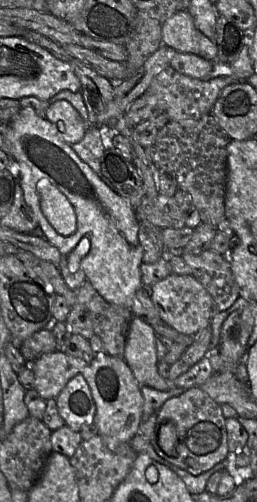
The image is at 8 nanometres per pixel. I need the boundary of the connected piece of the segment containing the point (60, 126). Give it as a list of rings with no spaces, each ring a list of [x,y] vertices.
[[[64,99],[58,100],[48,107],[46,119],[52,124],[58,137],[69,145],[79,142],[87,129],[87,123],[79,112]]]

